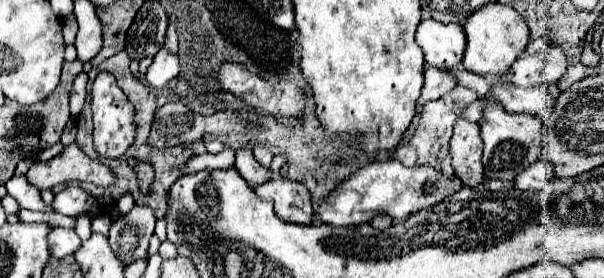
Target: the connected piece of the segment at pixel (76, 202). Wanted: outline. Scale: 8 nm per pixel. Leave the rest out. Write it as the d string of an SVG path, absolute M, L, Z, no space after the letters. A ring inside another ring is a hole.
M71 184L65 190L57 192L55 200L51 202L51 208L65 216L77 216L83 212L91 212L91 210L99 212L101 210L101 208L97 208L95 200L87 196L87 192L81 192L81 188L77 184Z

